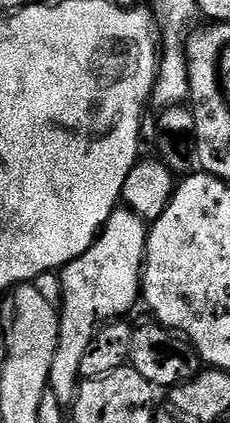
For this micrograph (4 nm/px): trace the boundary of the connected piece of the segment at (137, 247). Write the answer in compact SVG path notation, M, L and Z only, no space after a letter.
M128 208L114 210L88 252L62 267L62 304L58 315L60 336L56 356L52 356L48 387L56 392L59 402L73 403L82 378L80 364L84 360L84 352L88 352L88 344L92 344L92 336L99 326L121 319L134 305L139 305L147 233L147 223L140 215Z

